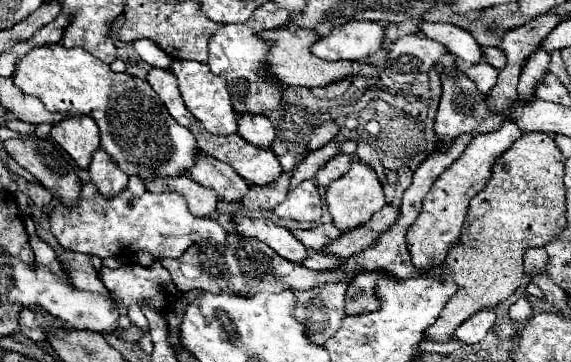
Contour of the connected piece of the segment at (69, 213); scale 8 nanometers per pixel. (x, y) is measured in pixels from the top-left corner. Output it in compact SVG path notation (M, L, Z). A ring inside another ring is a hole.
M91 182L81 188L81 202L77 208L67 208L63 204L55 206L51 214L51 232L65 250L95 254L99 258L147 250L155 260L163 260L167 256L179 258L197 240L209 238L225 244L229 236L229 232L217 220L195 220L183 196L177 192L145 192L139 198L127 200L127 190L123 190L115 198L105 200Z

